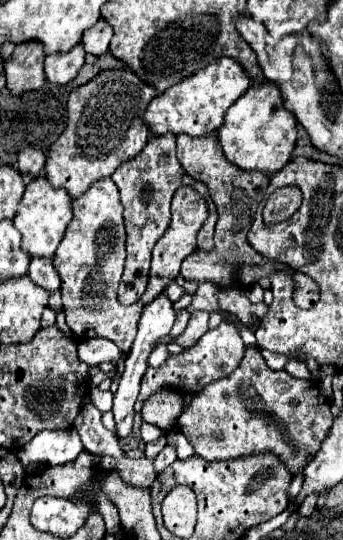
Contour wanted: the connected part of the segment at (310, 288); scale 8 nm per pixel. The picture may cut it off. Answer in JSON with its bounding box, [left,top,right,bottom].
[293,274,319,308]

